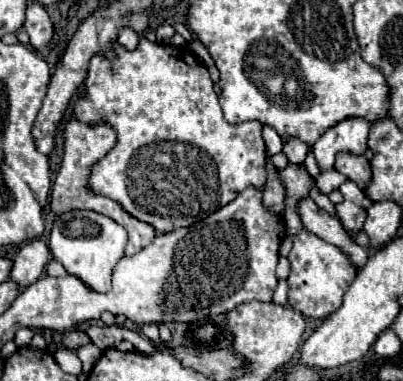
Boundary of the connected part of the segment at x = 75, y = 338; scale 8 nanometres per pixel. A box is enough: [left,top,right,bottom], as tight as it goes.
[63,331,91,351]

